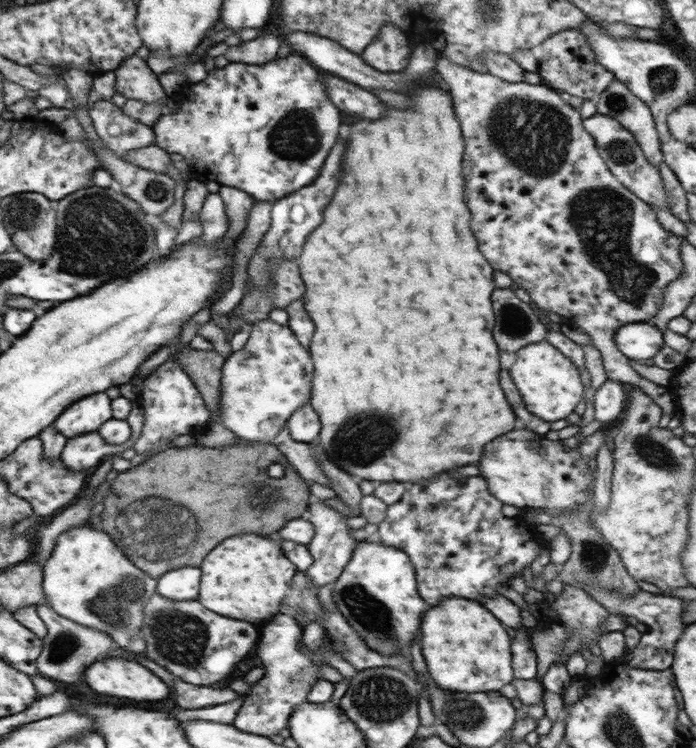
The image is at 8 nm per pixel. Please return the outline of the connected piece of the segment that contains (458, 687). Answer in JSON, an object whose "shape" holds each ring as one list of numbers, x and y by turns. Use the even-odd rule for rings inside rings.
{"shape":[[449,598,441,600,441,604,433,606,425,612,425,628,421,628,421,652,427,664,427,672,435,684,451,692,491,692,498,691,501,686,509,684,511,676,511,653,509,636,499,624,499,620,489,613,479,602,463,600,463,598]]}

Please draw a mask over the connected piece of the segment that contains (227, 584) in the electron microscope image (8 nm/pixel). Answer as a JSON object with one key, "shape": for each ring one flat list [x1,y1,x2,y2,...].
{"shape":[[241,534,225,540,225,544,217,546,207,556,201,570,201,604,213,608,213,612,221,612,221,616,249,620,251,624,261,624,281,612,287,592,293,586,293,576,299,574,279,542,255,534]]}

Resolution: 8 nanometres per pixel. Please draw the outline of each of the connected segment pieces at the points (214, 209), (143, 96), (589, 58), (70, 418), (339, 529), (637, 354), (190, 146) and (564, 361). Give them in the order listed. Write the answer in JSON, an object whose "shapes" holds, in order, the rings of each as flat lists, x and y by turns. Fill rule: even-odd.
{"shapes":[[[215,187,207,195,207,200,203,204,201,222,204,226,204,233,201,235,201,240,203,241,213,242,213,240,219,240,229,230,226,204]],[[139,56,126,59,115,71,114,89,127,99,143,102,164,103,170,96,160,82,160,75,155,74,145,60]],[[577,29,557,32,540,45,543,56,539,58,537,74,543,85,581,98,581,100,595,100,599,98,601,92,611,86,615,76,596,60,596,54,585,39,585,35]],[[100,392,73,404,54,424,61,434,72,439,98,431,113,417,112,399,105,392]],[[318,500,313,504,310,511,311,517,309,520,315,525,316,536,308,545,314,563,307,571,307,576,311,576,313,584,317,584,317,588,321,588,324,584,335,582,337,576,341,574,343,567,347,564,357,542,347,534,351,528,347,526,345,518,335,510,325,506,322,501]],[[649,322,625,324,615,334,616,347,629,360,647,360,663,349,661,330]],[[296,52,265,64,230,63,171,98,179,106,154,124,156,144,167,152,182,154,183,163,194,166,201,180,216,180,215,187,232,186,267,202,277,202,315,182,329,148,337,140,341,122,339,109,325,96,324,72]],[[541,340,537,344,529,344,515,352,515,364,509,368,509,376,515,388,525,402,525,408,545,422,555,422,567,418,577,402,581,400,583,386,579,382,577,370,568,358,547,341]]]}

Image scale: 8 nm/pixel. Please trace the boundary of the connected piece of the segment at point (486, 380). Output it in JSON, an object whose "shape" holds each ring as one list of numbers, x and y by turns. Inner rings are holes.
{"shape":[[417,88,411,96,413,100,413,108,409,110,389,110,385,120,361,120,361,122,355,122,351,124,349,128,349,152,345,152,345,164,341,166,341,170,345,172,341,176,341,184,337,186,337,196,333,196,333,204,329,204,329,208,325,208,325,220,321,222,321,228,317,228,317,232,313,232,309,238,307,238,307,244,305,244,305,252,301,256,301,272,305,276,305,284,307,284,307,294,305,294,305,304,307,304,307,310,311,312,311,318,315,320,317,324,317,332,315,332,315,338,313,338,310,351,313,355,313,360,316,364,316,371,312,386,312,406,316,409,321,419,321,434,320,449,328,457,333,464,339,466,343,473,354,477,361,478,361,481,367,480,374,482,375,484,385,482,399,482,409,484,409,482,421,482,421,480,429,480,445,470,451,470,451,468,457,468,457,466,465,466,469,462,477,462,483,454,483,446,487,442,491,442,493,438,509,432,515,424,515,416,511,412,511,408,507,406,505,398,503,398,503,392,499,388,499,382,497,382,497,374,499,374,499,356,497,356,497,344,493,342,493,336,491,336,491,328,493,328,493,310,491,310,491,290,496,289,496,284,493,284,495,274,494,268,485,260,483,254,481,254,479,248,479,242,475,240,473,234,471,234,471,227,469,227,469,220,471,220,471,213,465,201,463,201,463,186,465,186,465,179,461,174,461,154,463,154,463,140,461,140,461,133,459,124,457,124,456,114,453,114,454,106,451,106,452,100,449,100,449,96,445,92,441,92,439,88],[455,434,469,434,469,442,465,444,455,444]]}

